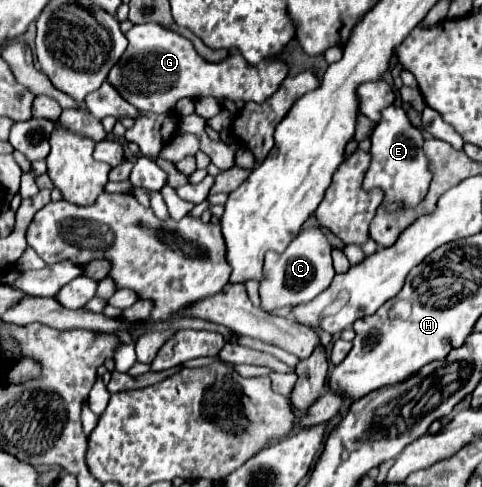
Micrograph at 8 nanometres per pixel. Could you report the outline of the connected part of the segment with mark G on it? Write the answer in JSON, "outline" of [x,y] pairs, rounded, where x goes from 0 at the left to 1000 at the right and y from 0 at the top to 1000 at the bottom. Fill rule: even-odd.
{"outline":[[[320,45],[274,53],[261,66],[261,78],[266,99],[249,127],[228,144],[224,168],[237,172],[253,201],[261,201],[286,226],[311,226],[324,234],[357,226],[373,201],[411,205],[423,197],[448,197],[456,209],[465,201],[485,209],[548,209],[573,189],[598,148],[593,131],[573,119],[519,136],[490,103],[477,103],[477,115],[452,131],[432,127],[402,103],[394,82]]]}

